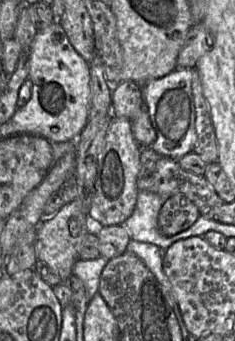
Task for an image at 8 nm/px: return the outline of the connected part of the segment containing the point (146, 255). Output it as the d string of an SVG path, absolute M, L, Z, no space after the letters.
M131 239L128 243L127 251L141 259L146 267L154 274L164 291L167 293L167 298L170 301L177 321L184 322L180 310L178 310L176 306L176 294L171 290L168 284L170 281L163 270L163 250L151 243L138 242Z

